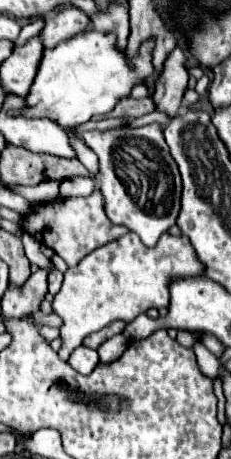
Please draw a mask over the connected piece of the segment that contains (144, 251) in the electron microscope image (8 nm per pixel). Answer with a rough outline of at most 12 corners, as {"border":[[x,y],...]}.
{"border":[[126,233],[64,273],[58,355],[112,321],[168,307],[204,273],[188,237]]}

